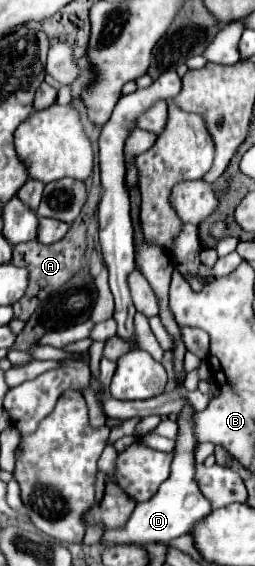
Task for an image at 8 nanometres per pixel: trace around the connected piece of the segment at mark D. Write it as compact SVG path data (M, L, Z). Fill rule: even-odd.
M186 406L182 410L182 414L178 416L180 436L176 442L176 456L172 462L170 478L158 488L158 492L150 500L136 504L134 512L130 514L130 518L126 520L124 526L104 530L104 534L100 538L102 548L110 548L110 546L118 546L118 544L136 544L140 548L144 548L148 544L156 544L156 542L168 544L170 540L174 540L182 534L190 534L194 530L194 526L212 512L210 500L198 490L196 480L194 480L194 470L192 470L194 454L192 454L192 450L196 446L196 438L192 438L192 420L190 420L192 414L194 414L194 410Z

